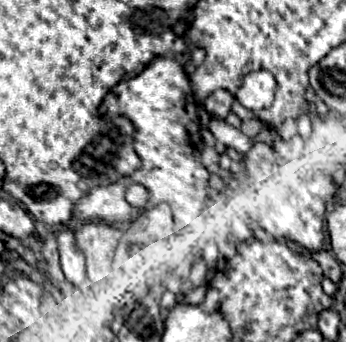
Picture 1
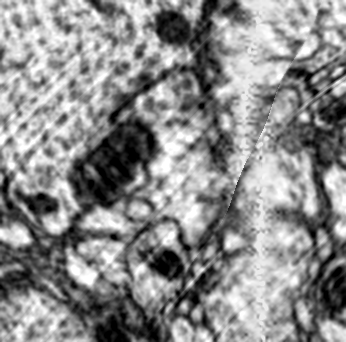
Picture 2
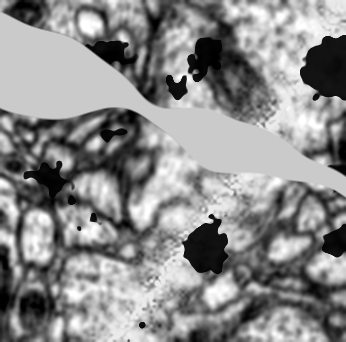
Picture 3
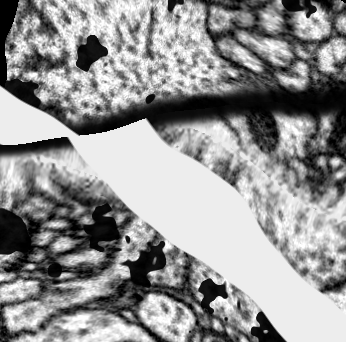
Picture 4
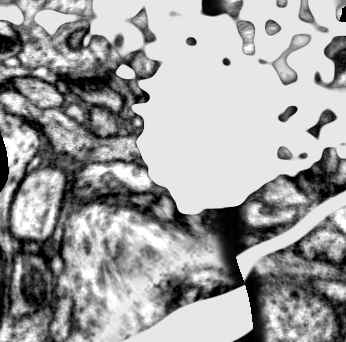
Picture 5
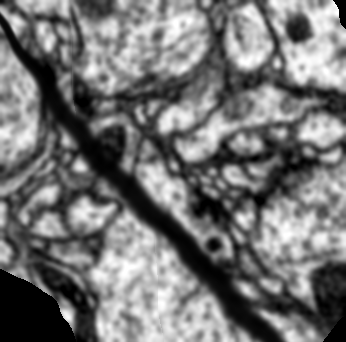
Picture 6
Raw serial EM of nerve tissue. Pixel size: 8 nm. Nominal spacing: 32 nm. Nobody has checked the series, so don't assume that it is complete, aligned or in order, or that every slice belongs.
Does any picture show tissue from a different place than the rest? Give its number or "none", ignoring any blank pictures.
none

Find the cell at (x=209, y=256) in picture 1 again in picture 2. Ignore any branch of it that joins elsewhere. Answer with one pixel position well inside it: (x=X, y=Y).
(x=199, y=271)

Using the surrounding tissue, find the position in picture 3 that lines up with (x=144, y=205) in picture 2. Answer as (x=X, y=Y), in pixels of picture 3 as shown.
(x=205, y=179)

